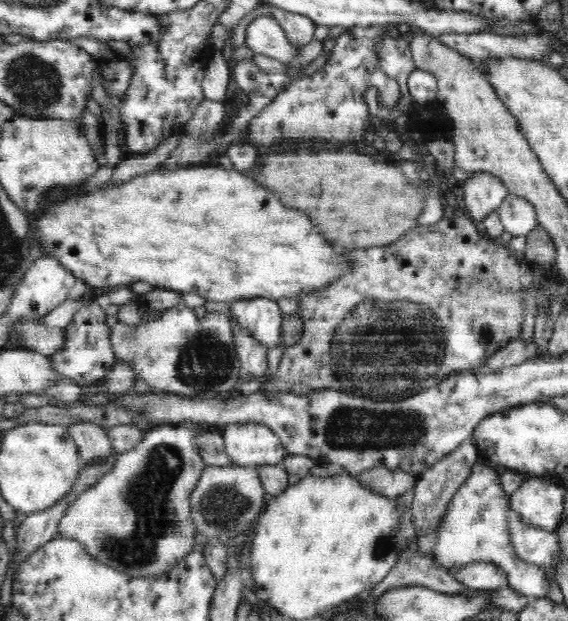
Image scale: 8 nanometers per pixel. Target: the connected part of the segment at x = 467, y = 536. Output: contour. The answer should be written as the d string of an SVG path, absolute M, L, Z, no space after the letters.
M476 464L470 470L470 476L464 485L456 492L456 496L448 504L448 512L444 522L441 522L438 540L432 550L434 561L442 568L460 570L464 564L473 565L472 562L488 562L496 565L498 569L506 571L508 586L529 598L544 598L550 588L550 574L538 565L524 562L513 549L513 542L502 546L502 538L508 538L509 533L509 508L508 498L498 486L496 470L490 470L486 464Z

